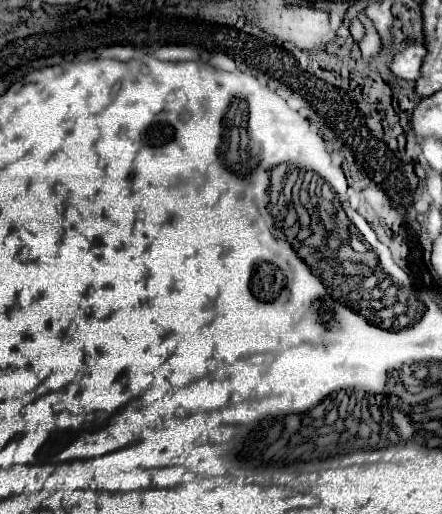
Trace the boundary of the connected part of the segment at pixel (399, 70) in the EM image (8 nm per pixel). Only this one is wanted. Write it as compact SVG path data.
M410 42L410 44L406 44L406 48L402 48L400 52L394 54L390 70L398 78L414 82L420 78L420 66L422 66L424 56L426 56L426 50L420 48L416 42Z

